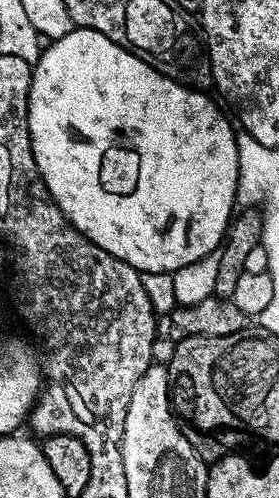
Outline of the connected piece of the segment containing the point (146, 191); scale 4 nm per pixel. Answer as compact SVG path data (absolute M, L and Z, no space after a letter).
M75 28L63 38L51 41L43 49L37 62L33 63L28 124L34 159L48 192L54 197L54 203L84 237L92 240L92 244L124 260L133 270L146 276L166 273L169 275L188 264L200 261L201 258L207 258L223 245L236 210L238 196L238 139L236 130L230 127L229 120L218 111L217 104L206 92L183 86L182 83L156 72L156 68L137 58L130 50L125 50L124 47L108 40L108 36L100 32Z

